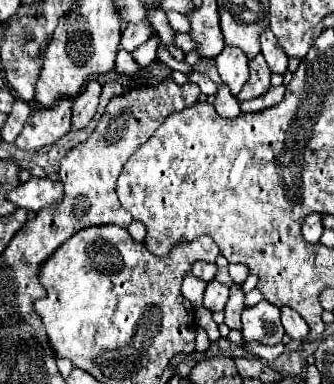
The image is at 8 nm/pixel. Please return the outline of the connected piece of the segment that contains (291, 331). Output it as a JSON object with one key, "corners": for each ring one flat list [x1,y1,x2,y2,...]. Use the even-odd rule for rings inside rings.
{"corners":[[284,306,280,310,283,328,291,338,303,338,309,332,307,322,293,308]]}

